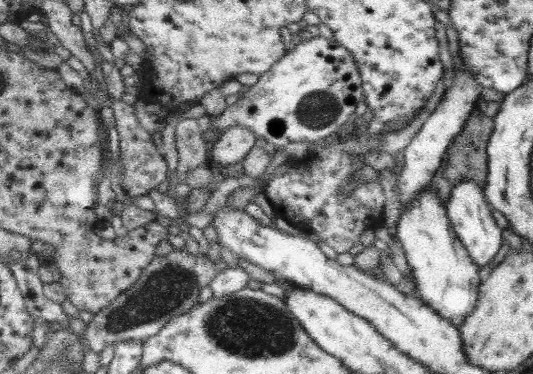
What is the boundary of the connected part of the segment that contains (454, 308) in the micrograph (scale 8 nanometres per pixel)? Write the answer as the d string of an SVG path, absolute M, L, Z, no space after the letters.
M431 183L425 187L419 199L413 200L401 212L392 232L399 239L402 249L405 249L405 257L423 303L458 328L475 309L479 297L478 287L484 275L455 236L449 225L446 208L441 199L437 199Z

